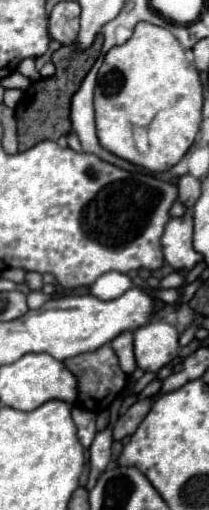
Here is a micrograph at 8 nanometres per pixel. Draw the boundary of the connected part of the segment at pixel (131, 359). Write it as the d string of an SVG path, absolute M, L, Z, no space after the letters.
M125 331L125 335L119 335L117 339L113 339L111 347L117 351L121 369L123 369L127 375L131 375L131 373L137 369L135 355L133 355L133 333L131 333L131 331Z

